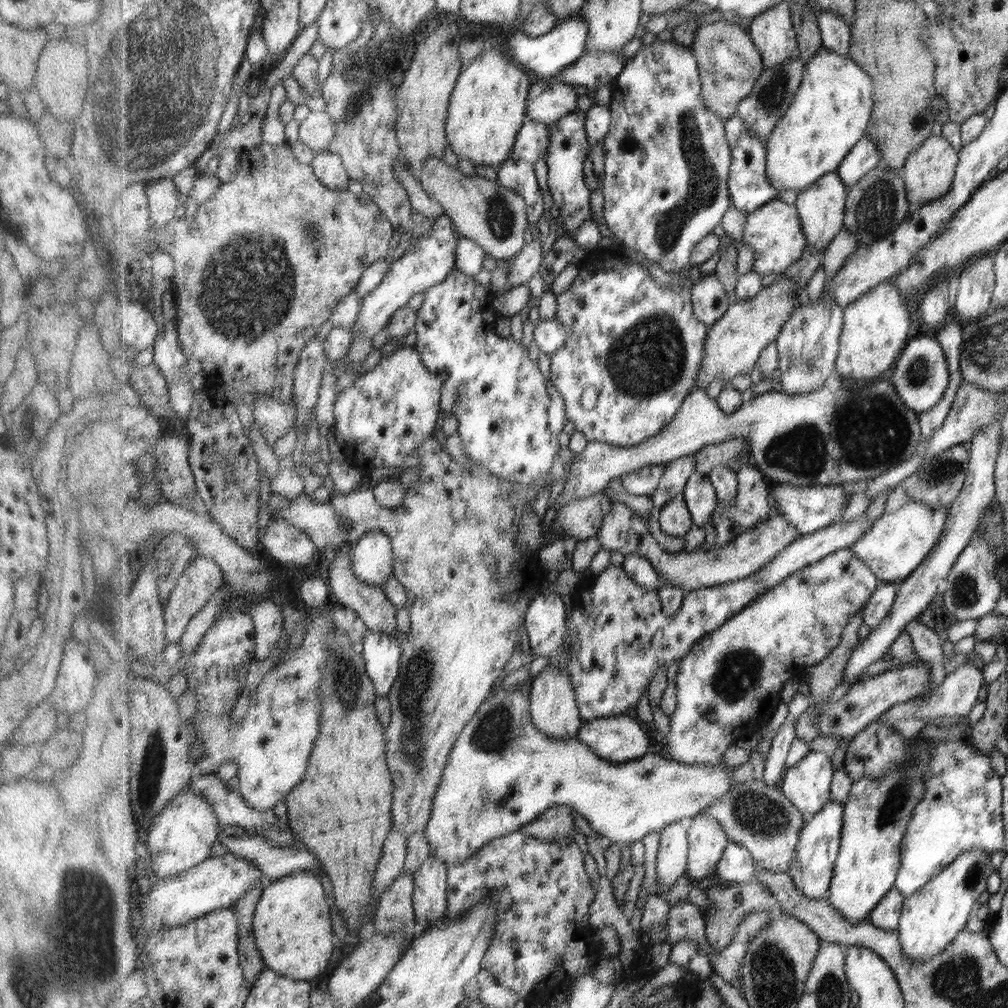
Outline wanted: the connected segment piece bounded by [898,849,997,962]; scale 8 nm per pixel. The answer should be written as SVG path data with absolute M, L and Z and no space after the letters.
M973 849L959 855L942 874L937 875L918 893L906 898L898 927L904 954L912 958L912 962L926 962L945 952L968 926L971 914L977 907L977 901L983 892L988 891L990 876L995 872L997 871L994 862L991 861L991 853L985 849Z

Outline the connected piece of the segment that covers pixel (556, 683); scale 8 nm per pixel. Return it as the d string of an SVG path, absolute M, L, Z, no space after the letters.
M557 665L545 666L530 685L531 719L543 733L551 737L571 739L577 737L584 720L579 710L577 691L572 682L572 675L567 669Z

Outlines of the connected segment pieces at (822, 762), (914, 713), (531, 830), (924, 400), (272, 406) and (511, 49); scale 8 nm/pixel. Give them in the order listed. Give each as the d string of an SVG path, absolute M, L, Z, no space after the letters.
M810 751L798 763L787 768L779 788L803 814L812 816L831 801L834 774L831 756Z
M973 662L967 663L967 665L961 665L957 667L954 672L948 674L946 682L943 682L943 685L937 688L935 692L931 692L929 696L924 696L923 700L913 699L895 705L893 709L883 714L880 720L894 728L894 725L897 724L897 720L900 718L917 717L924 722L933 720L933 718L937 718L937 716L960 716L963 718L967 716L967 714L973 710L973 706L977 704L983 687L983 680L985 680L984 667L979 668L979 666L976 666Z
M555 805L545 810L533 822L524 825L521 830L527 835L543 841L553 842L562 839L571 839L575 834L575 815L567 805Z
M924 335L915 340L911 338L895 365L893 386L908 408L923 414L935 409L943 401L951 384L950 362L937 338Z
M256 394L254 398L253 414L255 427L263 436L267 437L267 443L273 446L277 438L289 432L295 420L295 406L291 403L283 403L267 394Z
M579 15L559 22L557 27L542 37L531 37L525 32L517 31L510 38L506 38L505 48L519 66L535 74L539 79L547 79L561 73L586 54L587 36L589 36L589 21Z

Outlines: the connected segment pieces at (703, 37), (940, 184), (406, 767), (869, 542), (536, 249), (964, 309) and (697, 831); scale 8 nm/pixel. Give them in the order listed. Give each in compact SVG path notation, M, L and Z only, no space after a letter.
M721 20L698 28L692 49L702 75L702 97L707 107L728 121L738 112L739 103L754 91L765 70L765 63L755 41L738 21Z
M942 134L931 135L915 153L911 153L901 173L910 208L916 209L949 194L959 161L960 152Z
M431 436L422 445L419 445L418 452L418 468L420 477L417 482L411 484L407 490L406 500L398 509L388 509L381 506L379 501L374 496L373 489L359 484L358 488L349 492L347 495L337 494L331 499L331 504L339 514L347 518L352 524L350 534L348 534L348 542L350 545L357 543L363 536L367 535L373 530L381 530L391 538L392 546L394 547L394 572L397 579L403 583L403 586L408 592L408 601L406 607L410 614L410 631L407 634L408 638L402 642L403 653L401 659L401 670L395 685L388 694L389 700L392 704L392 719L389 725L386 726L386 752L387 760L391 770L391 776L394 779L394 804L393 815L395 818L395 827L393 831L403 832L403 835L409 837L419 829L428 826L431 820L432 810L434 809L434 798L441 781L443 780L443 772L445 772L447 762L450 760L451 750L454 749L455 743L458 741L459 735L464 731L467 725L470 724L471 719L479 712L481 705L492 695L491 690L497 682L497 678L503 674L505 666L509 664L515 648L517 648L517 638L519 638L519 630L525 627L527 608L531 602L537 598L543 590L542 583L547 584L546 581L539 582L539 576L543 576L540 572L537 563L537 551L530 549L521 550L517 546L517 538L519 538L519 522L523 520L525 510L533 510L535 500L539 498L539 494L553 482L553 474L549 473L543 478L537 478L531 485L519 485L513 483L509 479L500 478L492 474L485 466L471 461L470 468L463 468L459 462L455 462L451 458L451 454L447 452L445 447L441 446L441 442L437 442L437 438Z
M909 501L905 506L901 505L899 510L885 512L879 516L873 522L872 530L868 531L867 535L864 535L861 540L851 547L851 550L853 550L853 553L859 559L865 561L883 582L895 583L897 580L903 582L915 572L915 569L918 569L926 561L927 556L938 545L939 540L946 530L947 514L948 508L941 507L939 509L933 509L925 501Z
M539 236L537 239L532 239L523 247L521 253L507 263L509 283L513 283L515 286L527 285L537 275L541 262L543 262L543 242L544 238Z
M995 258L975 259L959 276L955 298L955 315L961 322L976 321L993 307Z
M697 815L694 819L686 822L689 831L689 862L687 877L689 880L701 880L709 876L713 870L718 869L718 862L721 860L729 842L729 835L723 829L719 819L709 815Z

